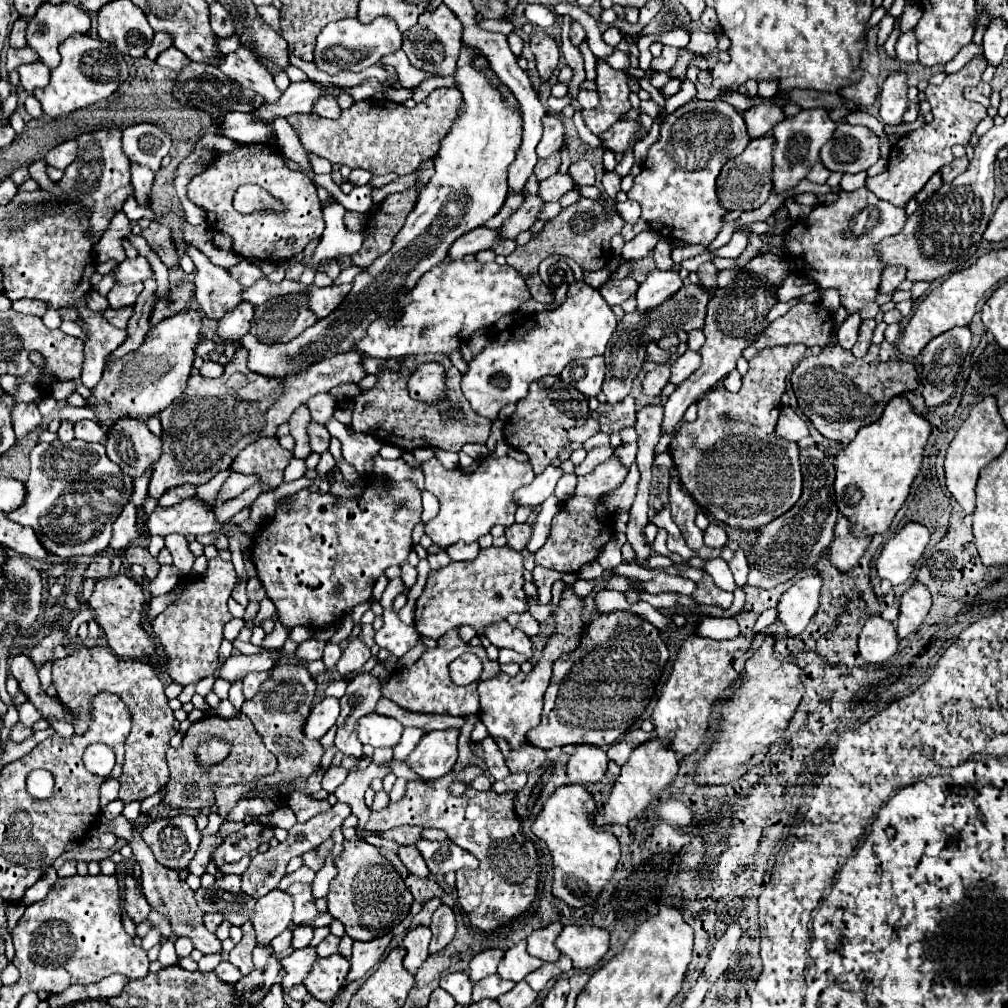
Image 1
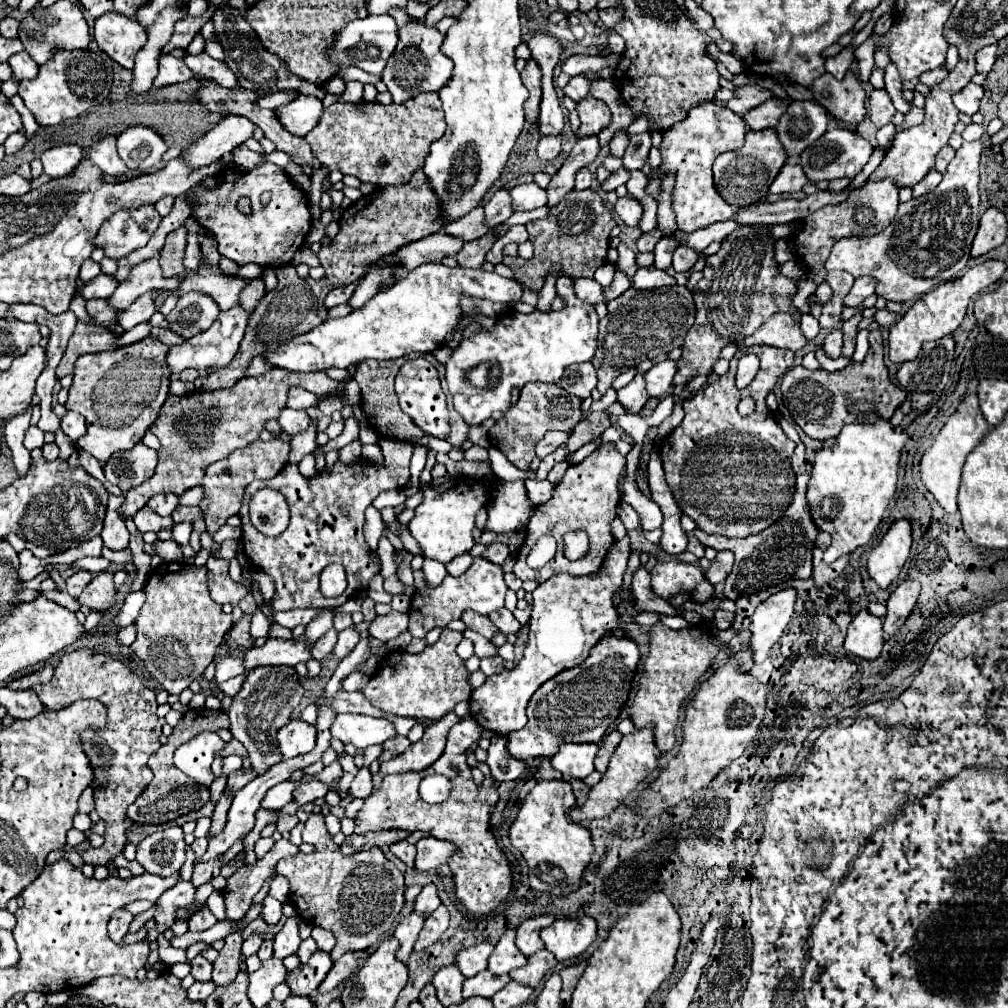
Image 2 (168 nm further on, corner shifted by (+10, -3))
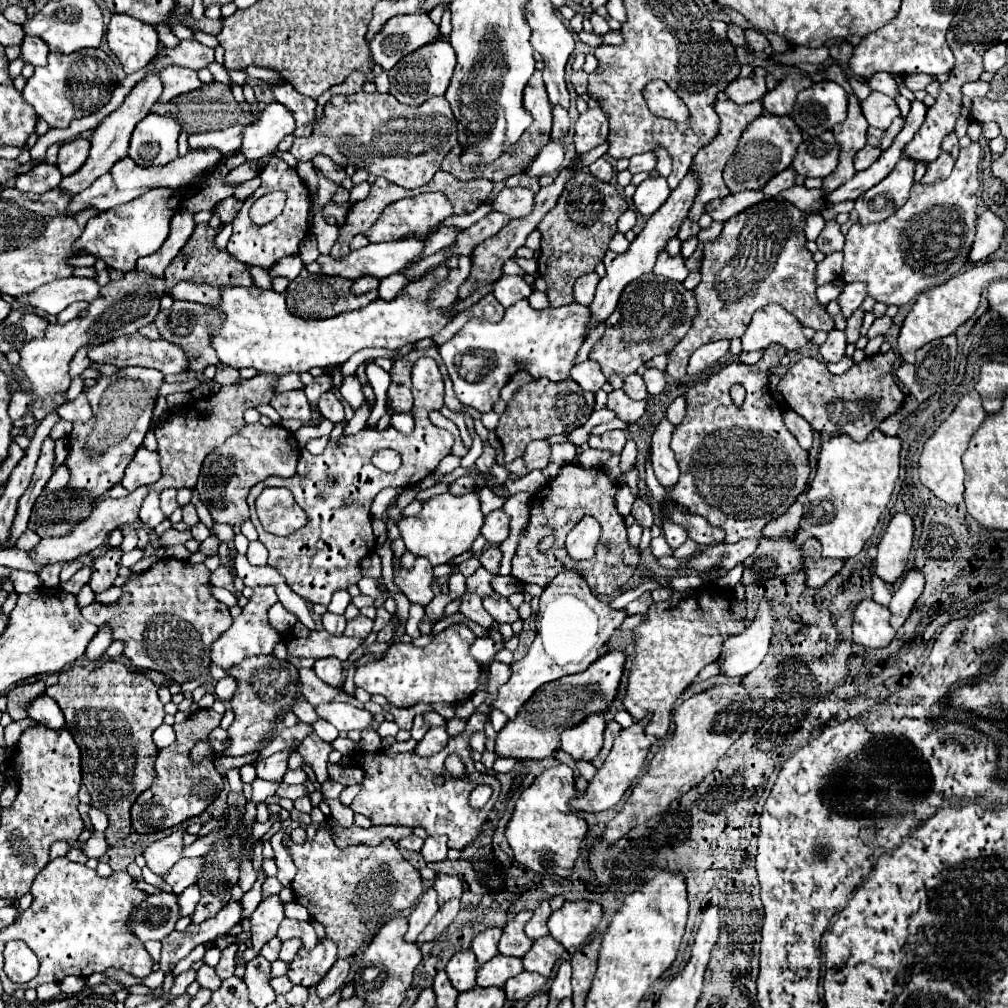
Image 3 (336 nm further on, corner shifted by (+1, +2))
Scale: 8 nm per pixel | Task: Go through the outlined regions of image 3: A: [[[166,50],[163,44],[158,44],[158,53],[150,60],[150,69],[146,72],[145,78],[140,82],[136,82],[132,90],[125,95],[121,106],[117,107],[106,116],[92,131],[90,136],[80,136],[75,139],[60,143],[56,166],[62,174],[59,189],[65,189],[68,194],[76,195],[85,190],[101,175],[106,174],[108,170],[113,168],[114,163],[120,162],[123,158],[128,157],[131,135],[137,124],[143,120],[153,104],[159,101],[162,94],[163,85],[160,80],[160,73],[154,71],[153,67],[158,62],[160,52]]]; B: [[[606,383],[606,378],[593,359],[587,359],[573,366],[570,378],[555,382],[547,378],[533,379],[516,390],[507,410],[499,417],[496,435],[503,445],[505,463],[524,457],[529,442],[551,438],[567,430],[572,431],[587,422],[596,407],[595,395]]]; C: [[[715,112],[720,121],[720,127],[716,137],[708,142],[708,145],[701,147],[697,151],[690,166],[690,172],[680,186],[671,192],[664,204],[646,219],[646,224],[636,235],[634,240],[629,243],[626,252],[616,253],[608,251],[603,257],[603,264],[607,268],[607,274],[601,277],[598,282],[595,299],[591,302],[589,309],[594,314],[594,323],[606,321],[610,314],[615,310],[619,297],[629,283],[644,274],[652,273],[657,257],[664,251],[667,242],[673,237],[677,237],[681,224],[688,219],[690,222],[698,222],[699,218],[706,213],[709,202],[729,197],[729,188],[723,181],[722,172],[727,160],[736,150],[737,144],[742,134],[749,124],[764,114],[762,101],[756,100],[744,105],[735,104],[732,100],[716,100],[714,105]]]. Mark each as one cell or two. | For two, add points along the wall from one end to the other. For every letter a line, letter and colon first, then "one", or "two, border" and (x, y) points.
A: two, border (89, 136), (90, 147), (84, 163), (74, 173), (62, 177)
B: two, border (570, 378), (584, 389), (593, 393)
C: two, border (691, 170), (697, 182), (697, 190), (687, 210), (688, 218)

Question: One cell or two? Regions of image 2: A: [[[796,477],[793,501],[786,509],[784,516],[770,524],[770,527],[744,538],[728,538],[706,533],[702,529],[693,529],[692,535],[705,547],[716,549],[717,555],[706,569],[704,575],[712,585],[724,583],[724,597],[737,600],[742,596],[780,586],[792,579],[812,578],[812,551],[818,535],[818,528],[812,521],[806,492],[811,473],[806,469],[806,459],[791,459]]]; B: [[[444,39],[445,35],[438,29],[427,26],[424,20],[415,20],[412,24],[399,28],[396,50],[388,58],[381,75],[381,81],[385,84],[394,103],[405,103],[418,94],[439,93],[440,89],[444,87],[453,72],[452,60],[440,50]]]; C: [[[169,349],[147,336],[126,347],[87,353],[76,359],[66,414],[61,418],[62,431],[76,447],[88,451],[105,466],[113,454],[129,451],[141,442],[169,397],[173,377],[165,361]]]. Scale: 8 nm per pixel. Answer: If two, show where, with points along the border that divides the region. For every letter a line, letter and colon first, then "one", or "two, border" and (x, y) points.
A: two, border (717, 551), (727, 549), (734, 556), (732, 568), (723, 582)
B: one
C: two, border (67, 410), (76, 410), (84, 418), (85, 433), (75, 442)

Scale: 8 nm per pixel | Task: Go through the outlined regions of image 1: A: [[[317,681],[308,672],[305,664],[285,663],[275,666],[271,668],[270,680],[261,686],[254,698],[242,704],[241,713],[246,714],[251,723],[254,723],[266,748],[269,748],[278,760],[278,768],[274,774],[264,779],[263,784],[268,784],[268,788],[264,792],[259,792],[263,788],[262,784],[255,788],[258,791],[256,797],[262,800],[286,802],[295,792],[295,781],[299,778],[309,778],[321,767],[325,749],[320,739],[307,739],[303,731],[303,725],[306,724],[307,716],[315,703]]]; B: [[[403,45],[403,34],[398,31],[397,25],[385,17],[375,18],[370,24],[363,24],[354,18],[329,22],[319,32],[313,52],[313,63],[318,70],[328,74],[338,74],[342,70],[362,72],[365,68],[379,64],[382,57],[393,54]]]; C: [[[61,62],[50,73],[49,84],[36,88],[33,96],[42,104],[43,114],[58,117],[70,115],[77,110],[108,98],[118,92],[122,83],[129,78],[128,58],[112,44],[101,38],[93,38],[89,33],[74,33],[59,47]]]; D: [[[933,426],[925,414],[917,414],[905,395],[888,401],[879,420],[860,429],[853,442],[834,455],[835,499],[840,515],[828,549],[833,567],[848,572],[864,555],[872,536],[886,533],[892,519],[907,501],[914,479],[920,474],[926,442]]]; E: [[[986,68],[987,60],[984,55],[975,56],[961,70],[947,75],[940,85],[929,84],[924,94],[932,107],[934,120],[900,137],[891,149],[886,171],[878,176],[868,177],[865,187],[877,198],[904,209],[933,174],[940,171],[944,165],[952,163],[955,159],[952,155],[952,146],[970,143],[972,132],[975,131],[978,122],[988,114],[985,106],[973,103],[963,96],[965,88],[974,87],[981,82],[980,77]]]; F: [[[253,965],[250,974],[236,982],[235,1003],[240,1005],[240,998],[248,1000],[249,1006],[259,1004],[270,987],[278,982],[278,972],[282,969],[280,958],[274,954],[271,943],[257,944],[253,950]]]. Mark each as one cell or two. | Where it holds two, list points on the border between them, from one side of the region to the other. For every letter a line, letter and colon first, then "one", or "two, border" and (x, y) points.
A: one
B: one
C: one
D: two, border (840, 515), (850, 523), (855, 534), (871, 537)
E: one
F: one

